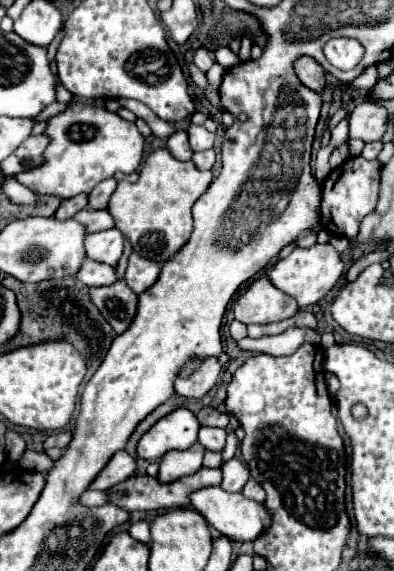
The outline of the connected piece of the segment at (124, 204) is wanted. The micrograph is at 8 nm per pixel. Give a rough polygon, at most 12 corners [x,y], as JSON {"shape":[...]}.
{"shape":[[165,148],[109,200],[137,254],[163,264],[211,182]]}

